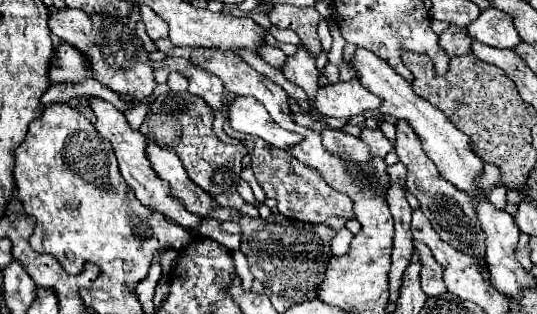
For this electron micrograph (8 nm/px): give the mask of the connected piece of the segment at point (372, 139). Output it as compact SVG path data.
M362 129L360 139L362 139L364 143L368 143L372 157L386 157L386 155L394 149L394 143L390 143L390 141L388 141L380 131L376 131L376 129Z

